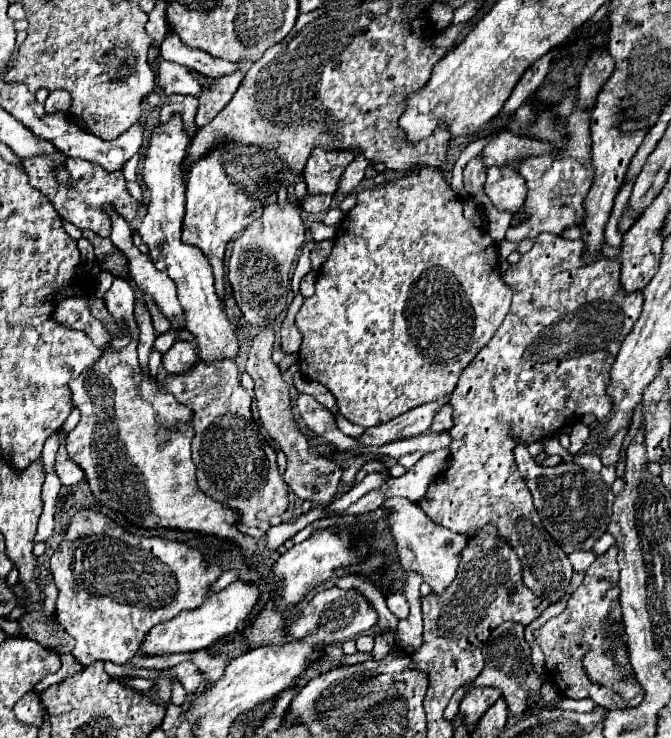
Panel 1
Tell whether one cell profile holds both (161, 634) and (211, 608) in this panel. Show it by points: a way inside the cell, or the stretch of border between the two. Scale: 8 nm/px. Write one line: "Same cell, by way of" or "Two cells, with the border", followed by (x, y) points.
Same cell, by way of (183, 622)

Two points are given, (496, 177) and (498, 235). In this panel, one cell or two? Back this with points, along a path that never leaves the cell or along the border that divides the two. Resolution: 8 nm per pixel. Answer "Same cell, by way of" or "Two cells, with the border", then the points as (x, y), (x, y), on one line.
Two cells, with the border (484, 193), (489, 197), (489, 200), (491, 200), (493, 206), (495, 206), (497, 210), (507, 211), (514, 215)

